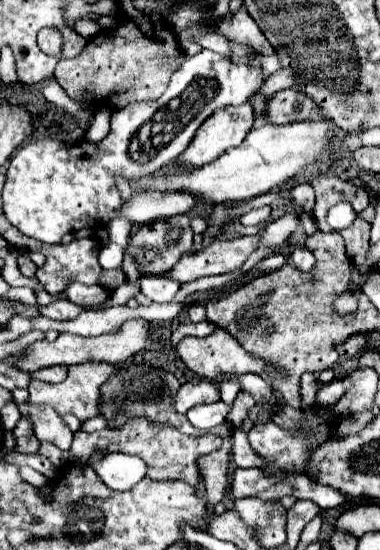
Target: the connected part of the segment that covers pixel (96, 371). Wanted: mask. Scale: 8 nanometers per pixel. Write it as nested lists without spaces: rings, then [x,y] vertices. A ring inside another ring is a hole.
[[[85,362],[85,364],[79,364],[79,366],[69,366],[69,374],[63,382],[59,382],[59,384],[41,382],[41,392],[43,394],[35,394],[35,380],[31,380],[29,388],[27,388],[29,390],[29,400],[27,402],[49,405],[61,416],[73,414],[81,422],[87,422],[89,418],[99,416],[99,412],[101,412],[101,384],[105,384],[105,380],[109,380],[115,374],[119,374],[119,366],[115,366],[115,364]]]

